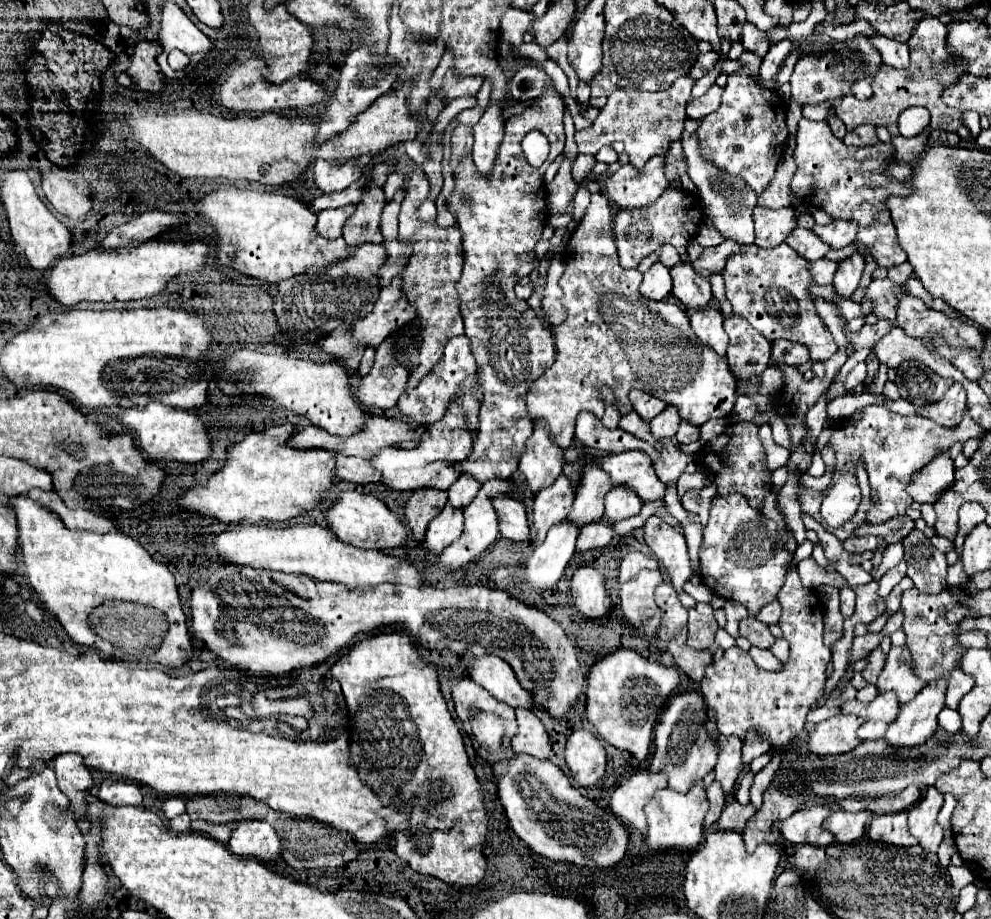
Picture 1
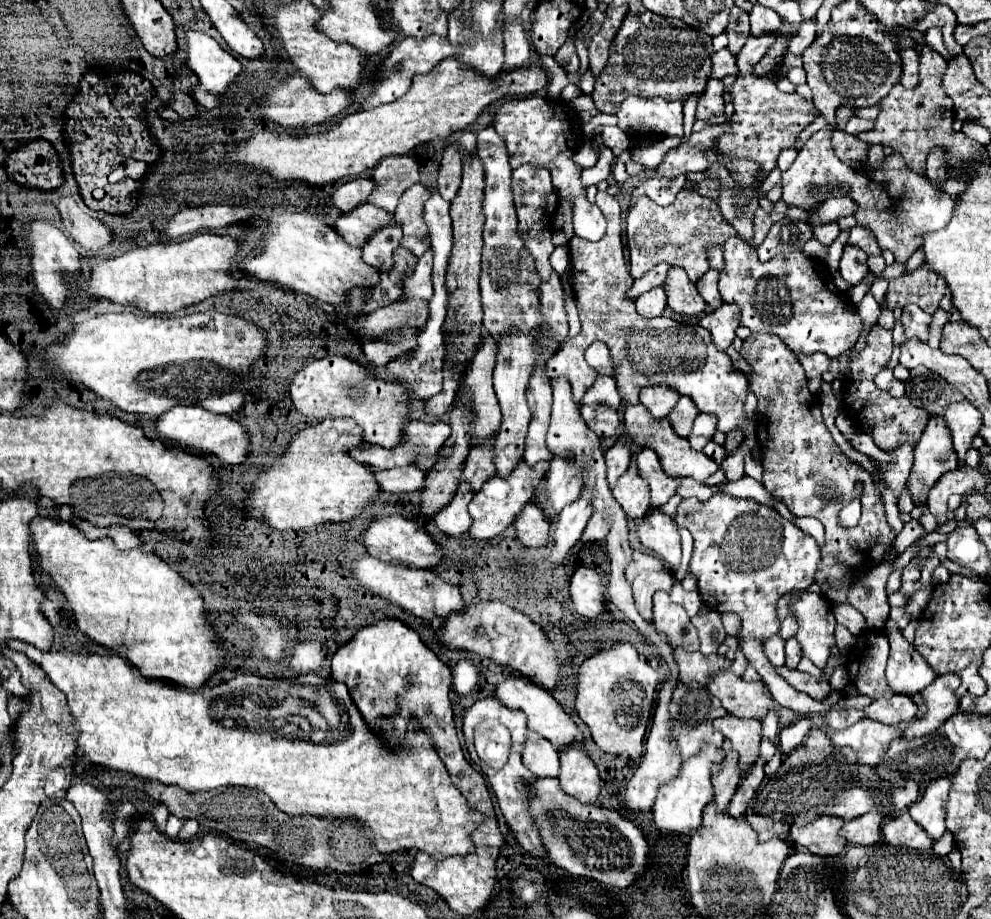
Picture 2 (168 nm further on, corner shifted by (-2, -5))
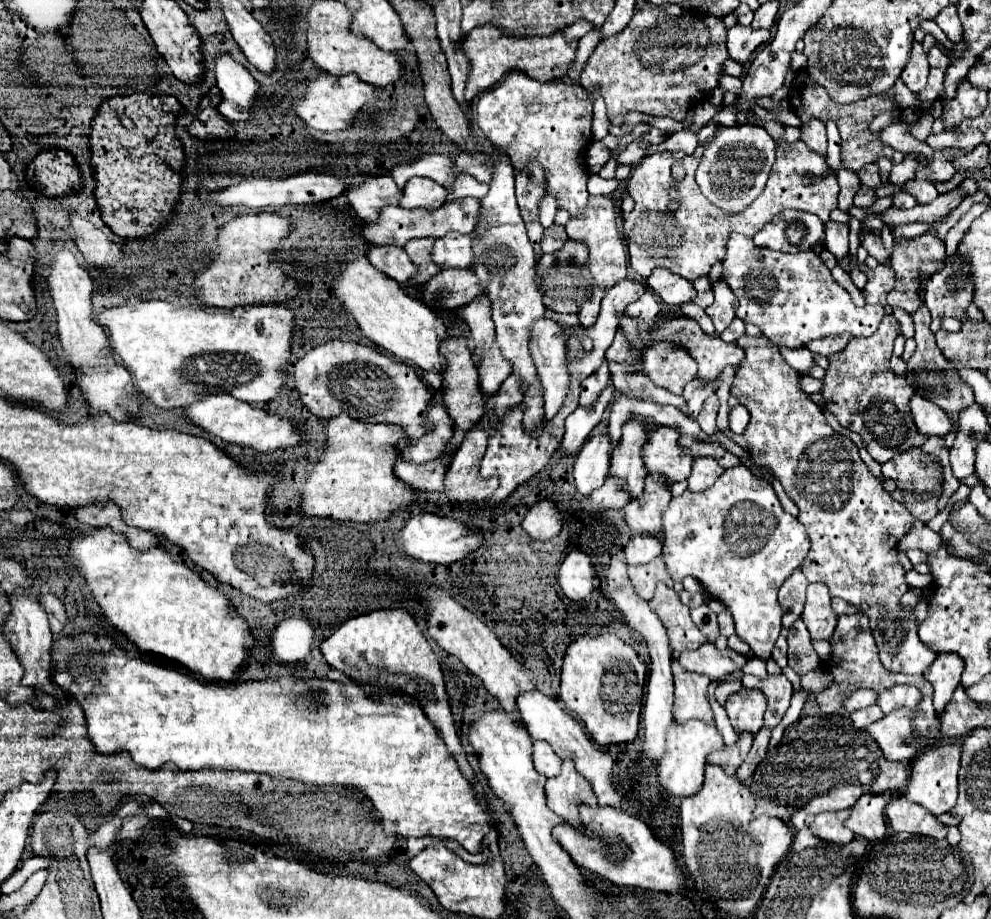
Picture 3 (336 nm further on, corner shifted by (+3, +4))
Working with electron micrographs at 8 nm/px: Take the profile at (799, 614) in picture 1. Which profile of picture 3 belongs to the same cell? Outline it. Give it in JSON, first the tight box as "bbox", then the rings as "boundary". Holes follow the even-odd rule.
{"bbox":[802,583,838,641],"boundary":[[[810,583],[808,585],[808,599],[804,605],[802,619],[804,619],[812,639],[820,641],[820,639],[832,637],[832,633],[836,629],[838,615],[830,607],[830,593],[824,583]]]}

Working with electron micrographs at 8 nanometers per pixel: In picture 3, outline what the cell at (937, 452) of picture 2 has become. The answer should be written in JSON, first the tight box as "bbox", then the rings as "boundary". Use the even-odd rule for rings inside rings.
{"bbox":[910,395,952,437],"boundary":[[[914,395],[910,399],[910,407],[912,407],[914,423],[922,435],[944,437],[952,429],[952,421],[946,417],[942,409],[938,409],[938,405]]]}

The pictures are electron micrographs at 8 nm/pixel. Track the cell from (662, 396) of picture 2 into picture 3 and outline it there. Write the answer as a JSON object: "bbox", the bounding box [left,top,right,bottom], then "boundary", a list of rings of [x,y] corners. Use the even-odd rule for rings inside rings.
{"bbox":[644,341,698,395],"boundary":[[[660,341],[646,349],[644,371],[654,381],[654,385],[682,395],[686,383],[696,377],[698,365],[694,357],[690,357],[690,353],[680,345]]]}

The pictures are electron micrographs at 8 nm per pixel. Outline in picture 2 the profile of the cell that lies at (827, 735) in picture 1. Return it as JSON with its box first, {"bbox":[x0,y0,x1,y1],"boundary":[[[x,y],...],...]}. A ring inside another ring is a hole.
{"bbox":[831,720,907,764],"boundary":[[[859,720],[849,728],[833,730],[831,742],[837,748],[851,748],[857,754],[857,762],[861,764],[879,764],[883,752],[887,750],[889,742],[893,738],[899,738],[899,730],[903,730],[907,724],[899,726],[887,726],[875,720]]]}

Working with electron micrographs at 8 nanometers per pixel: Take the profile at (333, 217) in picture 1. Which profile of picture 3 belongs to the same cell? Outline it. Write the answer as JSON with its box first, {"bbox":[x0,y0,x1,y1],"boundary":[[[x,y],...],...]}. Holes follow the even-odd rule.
{"bbox":[364,197,480,247],"boundary":[[[462,197],[462,199],[452,199],[446,201],[442,207],[434,211],[426,209],[402,209],[398,205],[388,205],[388,209],[382,209],[378,223],[366,223],[364,225],[364,239],[372,241],[374,245],[396,245],[404,247],[406,241],[416,239],[416,237],[444,237],[450,231],[456,233],[472,233],[478,227],[480,221],[480,199],[474,197]]]}

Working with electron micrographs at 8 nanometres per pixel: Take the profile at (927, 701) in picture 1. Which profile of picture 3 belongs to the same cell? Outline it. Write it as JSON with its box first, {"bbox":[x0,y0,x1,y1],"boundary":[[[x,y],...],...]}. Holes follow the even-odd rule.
{"bbox":[924,653,964,715],"boundary":[[[940,653],[936,661],[926,669],[924,677],[934,687],[934,709],[940,715],[944,705],[952,699],[952,693],[960,685],[964,661],[956,653]]]}

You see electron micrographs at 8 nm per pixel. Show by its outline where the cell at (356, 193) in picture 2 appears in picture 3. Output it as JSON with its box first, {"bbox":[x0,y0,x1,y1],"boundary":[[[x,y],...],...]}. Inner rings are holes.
{"bbox":[346,175,402,221],"boundary":[[[390,175],[370,177],[364,185],[358,185],[346,193],[350,205],[364,221],[378,221],[380,209],[386,205],[398,205],[402,199],[402,191],[396,187]]]}

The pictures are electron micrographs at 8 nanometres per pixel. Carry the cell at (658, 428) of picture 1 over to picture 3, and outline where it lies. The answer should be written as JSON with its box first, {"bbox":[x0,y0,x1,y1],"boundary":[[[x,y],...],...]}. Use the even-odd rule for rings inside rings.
{"bbox":[682,379,720,419],"boundary":[[[694,379],[694,381],[690,381],[690,385],[686,385],[686,389],[684,389],[682,395],[684,395],[686,403],[688,403],[688,417],[690,419],[696,419],[698,417],[704,399],[708,395],[712,395],[718,387],[720,387],[720,379],[716,379],[716,381]]]}

